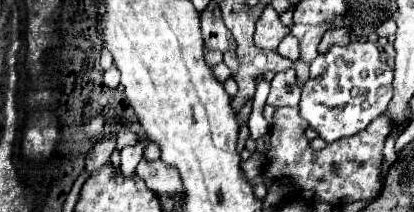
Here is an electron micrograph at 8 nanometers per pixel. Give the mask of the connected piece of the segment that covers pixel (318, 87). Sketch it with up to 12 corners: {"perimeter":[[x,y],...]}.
{"perimeter":[[376,44],[310,64],[300,116],[322,140],[386,112],[392,68]]}

